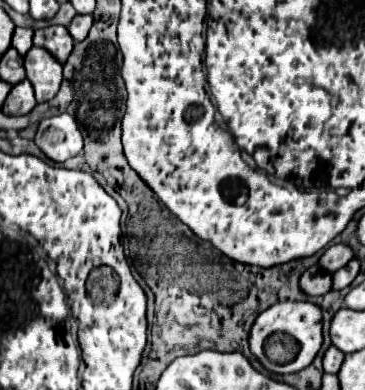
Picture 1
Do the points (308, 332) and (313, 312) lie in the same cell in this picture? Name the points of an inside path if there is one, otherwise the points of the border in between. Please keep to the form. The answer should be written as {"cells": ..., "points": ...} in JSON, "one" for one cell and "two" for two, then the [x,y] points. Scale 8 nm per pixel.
{"cells":"one","points":[[309,322]]}

